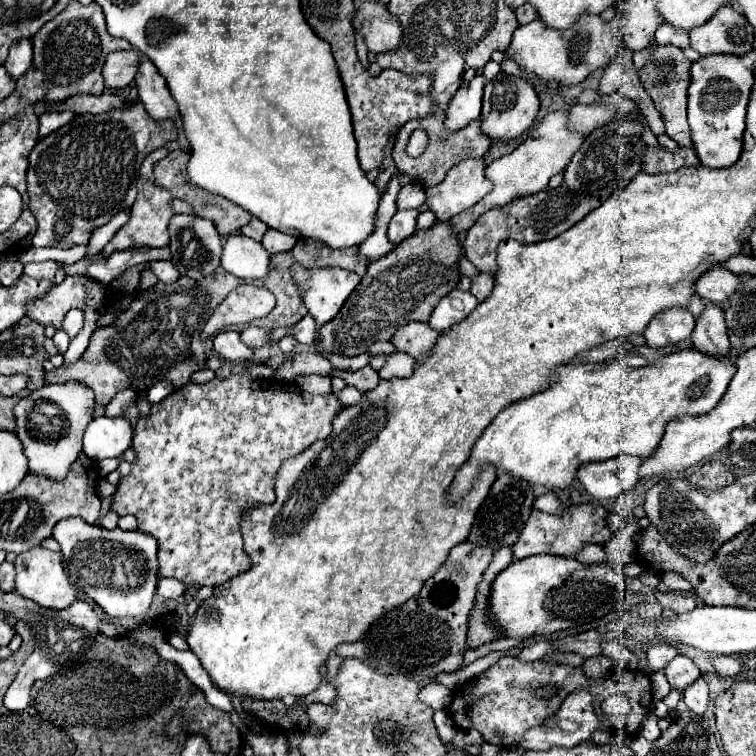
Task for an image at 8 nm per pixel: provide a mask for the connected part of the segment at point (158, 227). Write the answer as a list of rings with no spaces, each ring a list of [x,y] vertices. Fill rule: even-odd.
[[[166,148],[154,150],[140,166],[140,178],[138,178],[138,198],[132,206],[132,216],[130,220],[114,234],[114,238],[102,248],[102,252],[116,252],[116,250],[128,250],[134,246],[148,246],[148,248],[162,248],[170,242],[168,238],[168,220],[174,216],[170,208],[170,194],[164,188],[158,188],[154,183],[153,167],[160,158],[168,154]]]

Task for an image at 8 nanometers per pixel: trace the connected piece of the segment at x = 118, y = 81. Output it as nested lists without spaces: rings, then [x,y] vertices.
[[[120,50],[110,52],[106,56],[102,78],[106,88],[124,88],[128,86],[138,72],[138,52],[136,50]]]

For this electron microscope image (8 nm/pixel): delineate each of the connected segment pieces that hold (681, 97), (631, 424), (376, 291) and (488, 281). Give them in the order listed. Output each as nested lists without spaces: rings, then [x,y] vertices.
[[[664,44],[664,46],[654,46],[652,56],[648,58],[646,66],[638,72],[642,86],[646,86],[648,94],[654,100],[656,110],[660,110],[660,116],[666,126],[666,134],[676,140],[680,146],[692,146],[690,140],[690,128],[686,120],[686,90],[690,84],[690,60],[682,54],[678,46]]]
[[[694,346],[690,348],[682,348],[680,352],[672,352],[668,356],[662,356],[658,360],[654,360],[652,364],[648,366],[642,366],[642,368],[632,368],[632,366],[626,366],[624,362],[602,362],[602,364],[566,364],[566,366],[558,366],[554,370],[554,376],[552,376],[552,384],[544,390],[544,392],[538,392],[538,394],[532,394],[528,398],[522,398],[510,406],[506,406],[492,422],[490,426],[482,432],[482,436],[478,438],[478,442],[474,444],[474,450],[472,450],[472,456],[470,460],[460,468],[460,472],[456,474],[454,482],[452,482],[452,488],[450,488],[450,502],[452,500],[458,500],[462,496],[468,494],[472,482],[478,478],[480,470],[484,464],[494,464],[496,468],[504,468],[506,472],[514,474],[514,476],[520,476],[524,480],[528,480],[530,484],[542,484],[542,486],[548,486],[548,488],[566,488],[572,484],[574,476],[576,476],[576,470],[580,464],[584,462],[592,462],[592,460],[608,460],[620,452],[628,452],[628,454],[634,454],[634,456],[640,456],[640,458],[648,458],[656,446],[660,444],[662,436],[664,436],[664,428],[666,424],[676,418],[678,414],[692,414],[692,416],[698,416],[698,414],[706,414],[710,412],[718,402],[720,398],[724,396],[734,372],[736,372],[736,364],[734,364],[734,358],[736,354],[726,354],[726,356],[710,356],[710,354],[704,354],[700,350],[696,350]]]
[[[438,222],[430,230],[406,238],[386,256],[372,260],[366,276],[348,296],[334,320],[320,326],[316,350],[320,354],[336,352],[344,356],[358,356],[368,352],[374,342],[390,340],[400,326],[412,320],[428,320],[440,296],[458,286],[458,260],[462,256],[460,244],[460,238],[452,234],[450,224]]]
[[[478,272],[478,276],[472,278],[470,292],[482,302],[482,300],[486,300],[486,298],[490,296],[492,286],[494,286],[494,278],[492,278],[492,274],[488,274],[488,272]]]

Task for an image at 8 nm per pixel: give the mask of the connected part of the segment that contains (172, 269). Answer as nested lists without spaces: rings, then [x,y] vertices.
[[[164,260],[152,262],[152,264],[150,264],[150,270],[152,270],[162,282],[166,282],[166,284],[172,284],[172,282],[176,282],[176,280],[180,278],[180,272],[176,272],[176,266],[174,266],[172,262],[164,262]]]

